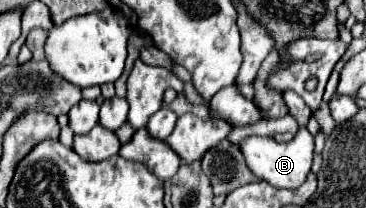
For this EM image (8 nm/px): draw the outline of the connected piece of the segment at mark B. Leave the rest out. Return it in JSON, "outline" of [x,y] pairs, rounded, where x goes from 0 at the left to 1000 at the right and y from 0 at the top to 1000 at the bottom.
{"outline":[[[795,433],[776,442],[773,471],[790,514],[790,543],[820,601],[806,663],[795,683],[768,692],[768,683],[751,683],[735,654],[680,654],[680,663],[658,673],[648,702],[653,702],[658,740],[669,750],[675,808],[708,865],[719,865],[719,875],[730,875],[751,904],[817,904],[833,875],[839,827],[850,817],[850,769],[855,769],[855,654],[839,625],[839,591],[852,558],[852,538],[828,476]]]}

